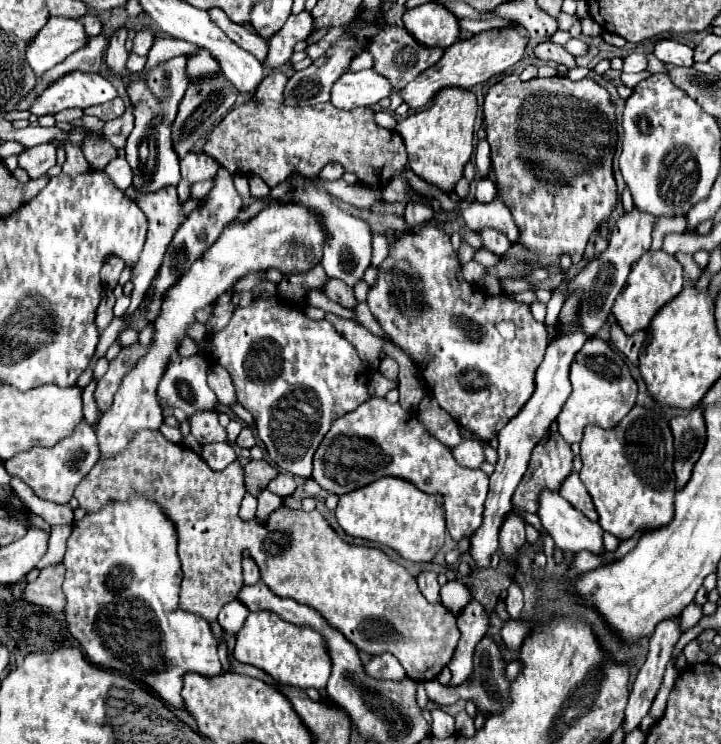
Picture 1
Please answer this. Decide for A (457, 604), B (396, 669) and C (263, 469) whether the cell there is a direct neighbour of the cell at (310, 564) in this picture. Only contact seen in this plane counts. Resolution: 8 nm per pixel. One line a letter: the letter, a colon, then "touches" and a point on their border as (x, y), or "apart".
A: touches (448, 608)
B: touches (396, 657)
C: touches (244, 479)

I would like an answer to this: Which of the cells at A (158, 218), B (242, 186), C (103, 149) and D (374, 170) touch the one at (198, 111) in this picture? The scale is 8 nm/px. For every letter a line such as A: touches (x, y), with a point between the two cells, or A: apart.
A: apart
B: apart
C: apart
D: touches (219, 121)

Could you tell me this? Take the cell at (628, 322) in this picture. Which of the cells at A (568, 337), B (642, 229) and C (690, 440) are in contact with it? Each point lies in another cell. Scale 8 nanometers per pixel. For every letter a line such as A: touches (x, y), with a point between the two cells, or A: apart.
A: apart
B: touches (626, 281)
C: apart

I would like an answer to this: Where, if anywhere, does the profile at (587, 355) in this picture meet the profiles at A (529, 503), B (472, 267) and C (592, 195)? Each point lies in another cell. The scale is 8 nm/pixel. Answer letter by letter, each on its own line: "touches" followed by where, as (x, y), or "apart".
A: touches (563, 439)
B: apart
C: apart

